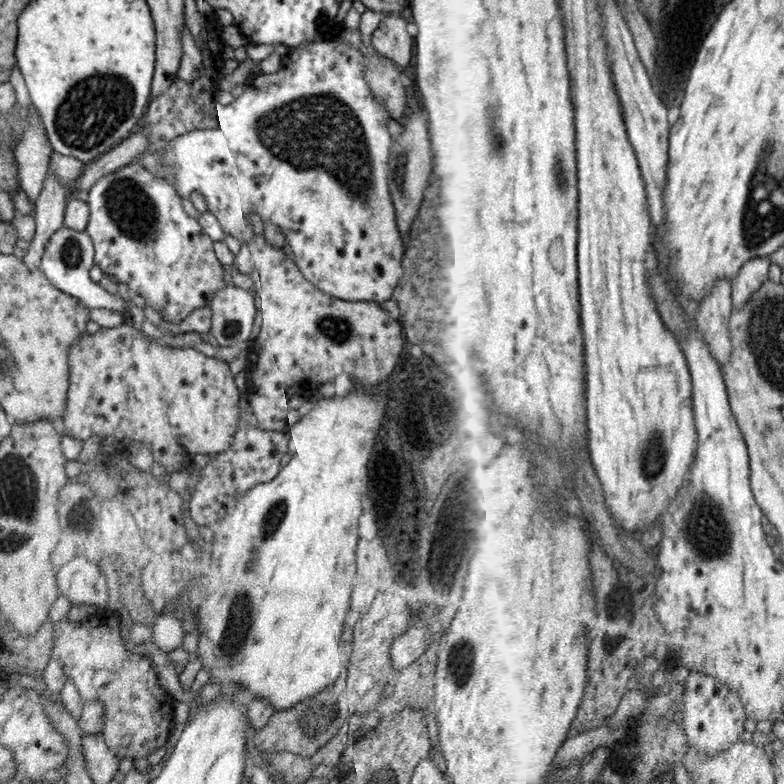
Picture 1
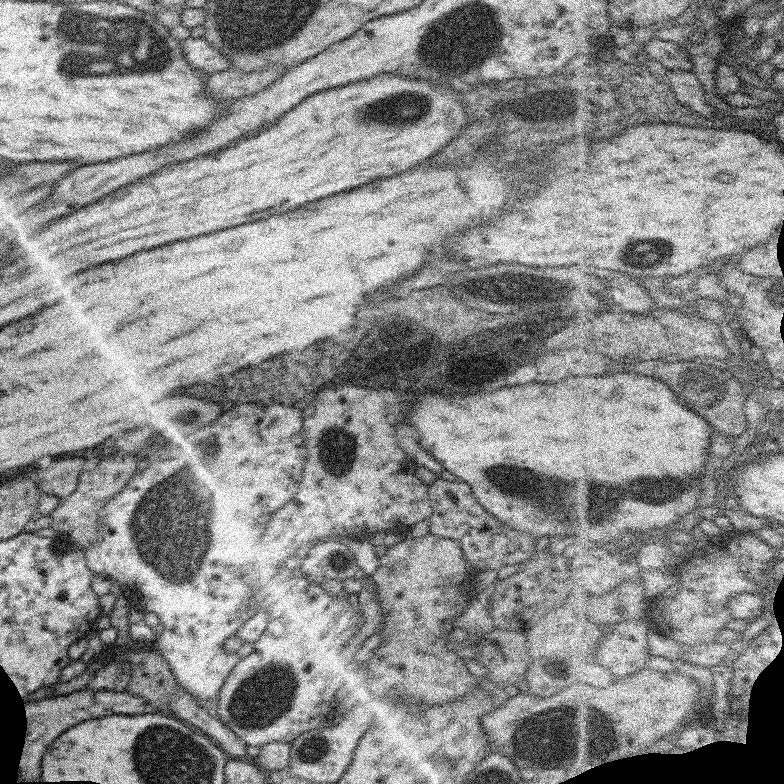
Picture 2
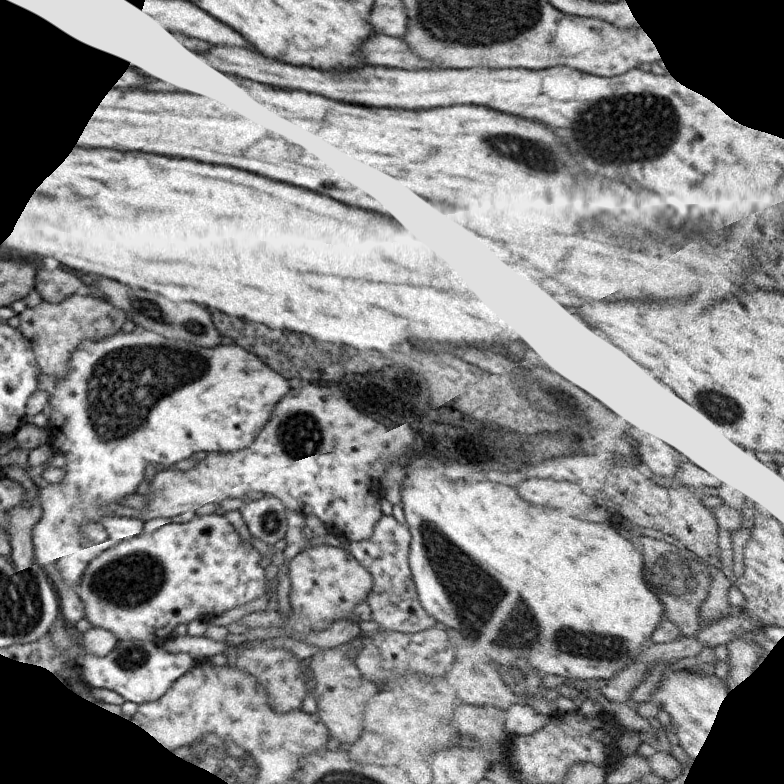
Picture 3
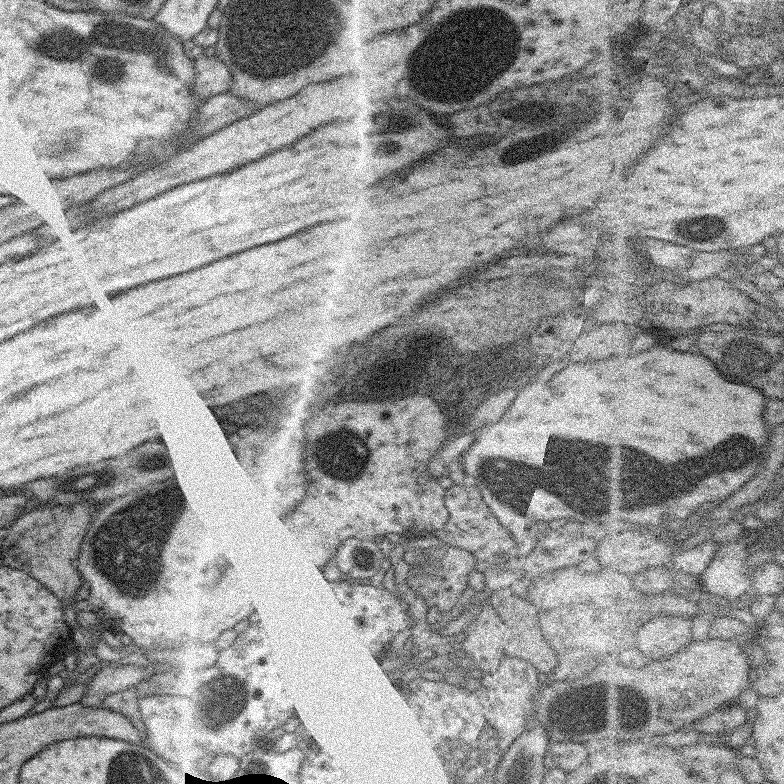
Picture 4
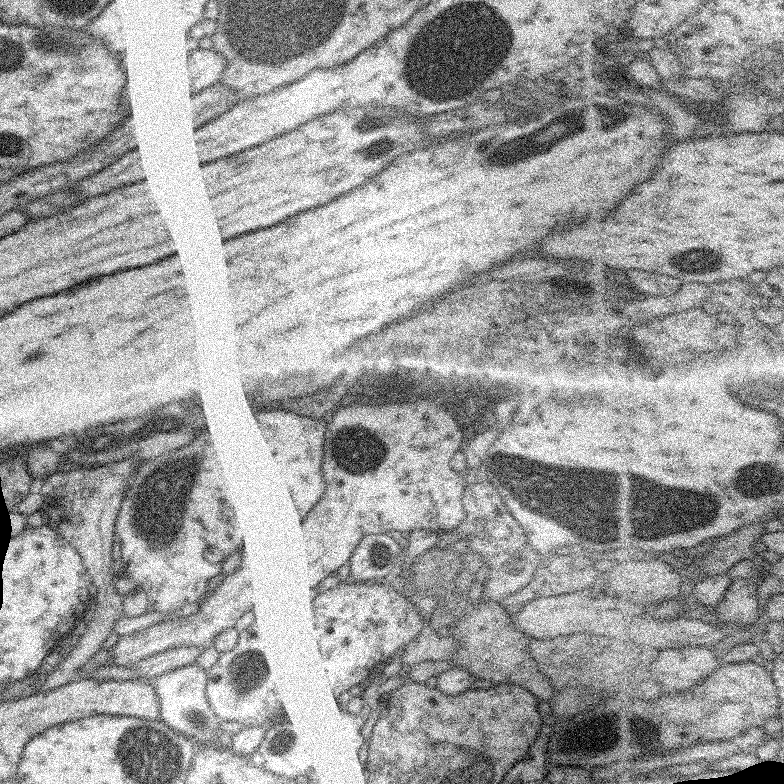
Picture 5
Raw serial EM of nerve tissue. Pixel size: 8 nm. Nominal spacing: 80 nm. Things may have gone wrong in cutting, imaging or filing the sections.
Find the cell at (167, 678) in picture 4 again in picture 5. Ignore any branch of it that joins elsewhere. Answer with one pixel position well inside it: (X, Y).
(177, 657)

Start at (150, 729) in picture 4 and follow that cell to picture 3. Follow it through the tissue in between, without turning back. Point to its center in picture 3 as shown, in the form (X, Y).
(125, 407)

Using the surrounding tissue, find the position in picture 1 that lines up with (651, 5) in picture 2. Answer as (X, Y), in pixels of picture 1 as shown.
(696, 717)

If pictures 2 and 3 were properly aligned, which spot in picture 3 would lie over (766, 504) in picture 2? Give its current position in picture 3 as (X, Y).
(663, 702)

